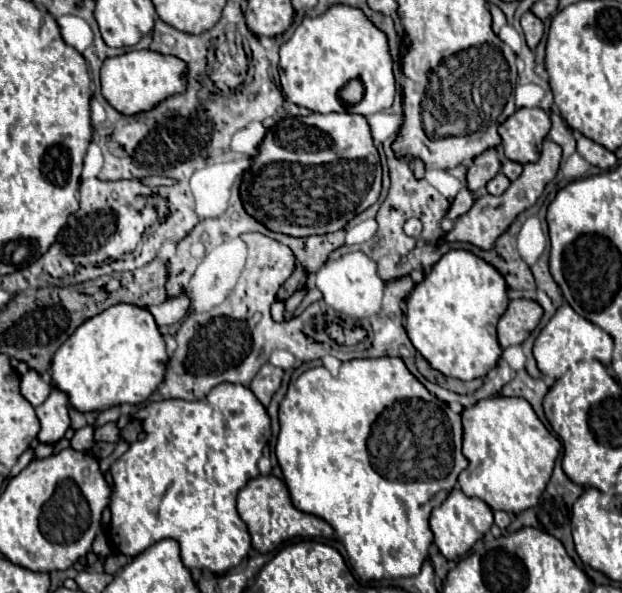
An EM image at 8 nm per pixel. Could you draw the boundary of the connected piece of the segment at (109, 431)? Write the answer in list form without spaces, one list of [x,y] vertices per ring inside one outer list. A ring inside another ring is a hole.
[[[106,423],[96,429],[96,441],[108,441],[108,443],[118,443],[120,441],[120,429],[116,423]]]

